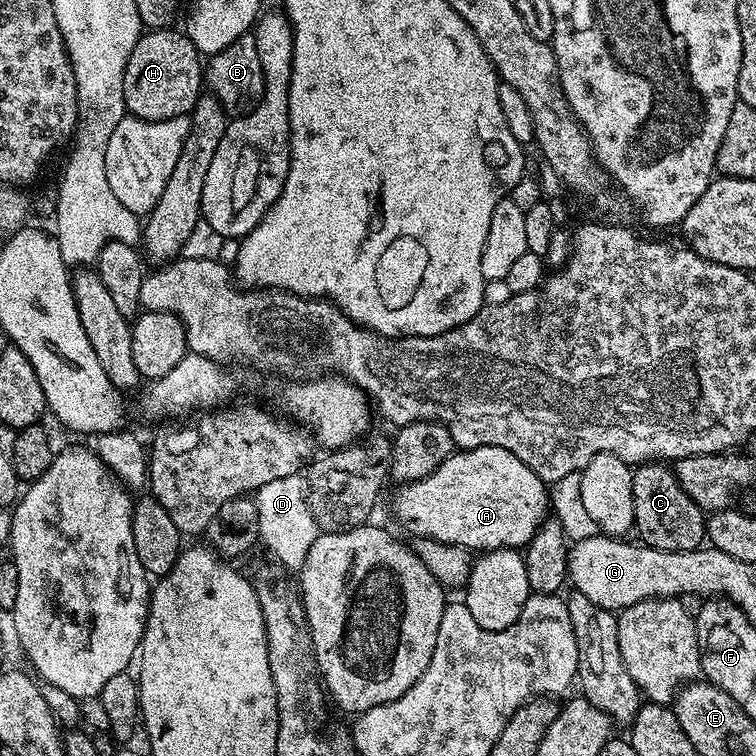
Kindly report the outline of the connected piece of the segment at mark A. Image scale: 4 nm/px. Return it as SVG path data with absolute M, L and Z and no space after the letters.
M502 446L457 450L450 458L443 460L429 476L412 484L405 484L399 491L392 504L392 512L412 538L457 544L469 550L480 548L481 553L502 548L523 549L530 538L534 538L550 512L548 488L544 480L538 478L538 474L534 474L534 470L526 466L526 462L514 458L510 450L502 450Z

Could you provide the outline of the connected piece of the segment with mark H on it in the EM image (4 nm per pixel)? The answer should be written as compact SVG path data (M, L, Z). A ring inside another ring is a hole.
M175 27L145 31L134 46L124 71L127 115L150 122L188 116L200 99L204 84L202 55L188 35L176 31Z

